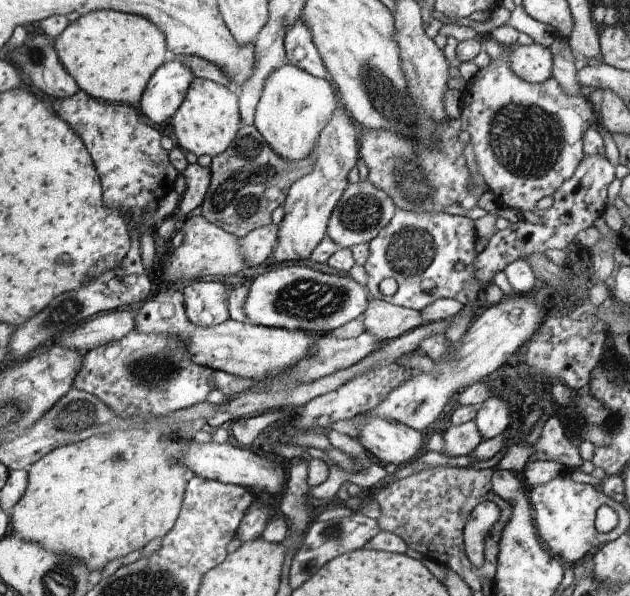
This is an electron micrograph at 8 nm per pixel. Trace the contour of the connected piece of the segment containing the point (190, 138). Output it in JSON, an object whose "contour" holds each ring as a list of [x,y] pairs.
{"contour":[[[192,76],[186,97],[171,117],[173,136],[177,138],[177,147],[184,152],[194,152],[217,156],[235,140],[241,128],[237,91],[209,79]]]}

